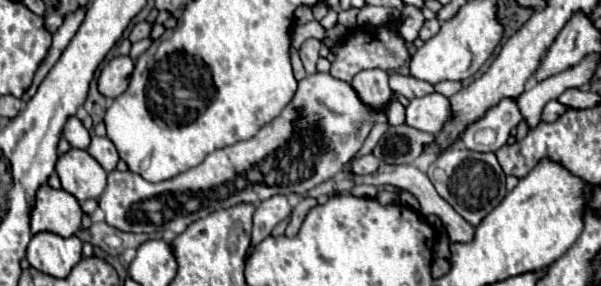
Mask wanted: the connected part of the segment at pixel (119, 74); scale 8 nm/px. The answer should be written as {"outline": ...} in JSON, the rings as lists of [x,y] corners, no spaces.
{"outline":[[[120,55],[120,57],[114,57],[112,61],[108,61],[98,79],[100,93],[110,99],[122,95],[128,87],[132,71],[134,71],[134,61],[126,55]]]}

